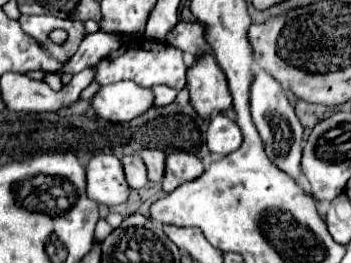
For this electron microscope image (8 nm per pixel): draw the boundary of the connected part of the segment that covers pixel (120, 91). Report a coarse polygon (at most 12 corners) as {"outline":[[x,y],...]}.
{"outline":[[135,82],[99,88],[91,106],[103,120],[129,122],[153,104]]}

